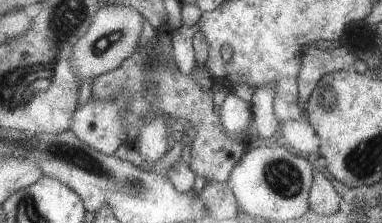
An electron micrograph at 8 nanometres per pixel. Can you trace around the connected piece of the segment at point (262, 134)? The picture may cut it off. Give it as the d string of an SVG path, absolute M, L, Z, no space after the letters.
M274 84L257 87L249 100L251 107L251 119L257 133L256 138L252 138L254 145L263 145L266 137L270 137L279 127L275 115L273 114L273 89Z

